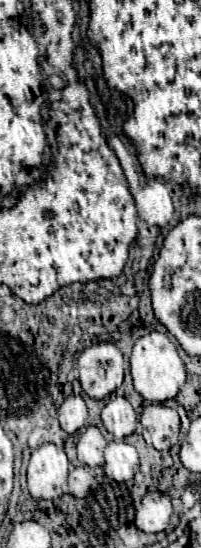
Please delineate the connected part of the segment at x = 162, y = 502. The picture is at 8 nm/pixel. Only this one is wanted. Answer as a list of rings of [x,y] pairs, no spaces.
[[[148,492],[136,510],[134,524],[142,532],[162,532],[172,516],[170,500],[160,492]]]

